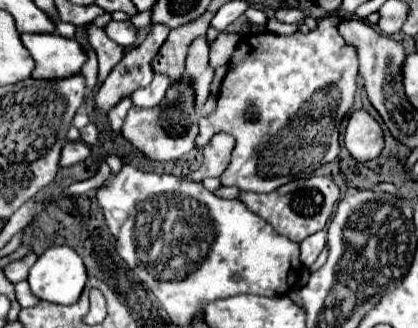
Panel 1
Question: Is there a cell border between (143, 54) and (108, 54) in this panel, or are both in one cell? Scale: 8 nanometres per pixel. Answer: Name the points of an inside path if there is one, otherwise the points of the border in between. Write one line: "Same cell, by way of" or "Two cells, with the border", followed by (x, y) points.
Two cells, with the border (99, 84), (106, 80), (109, 72), (121, 61), (125, 53)

